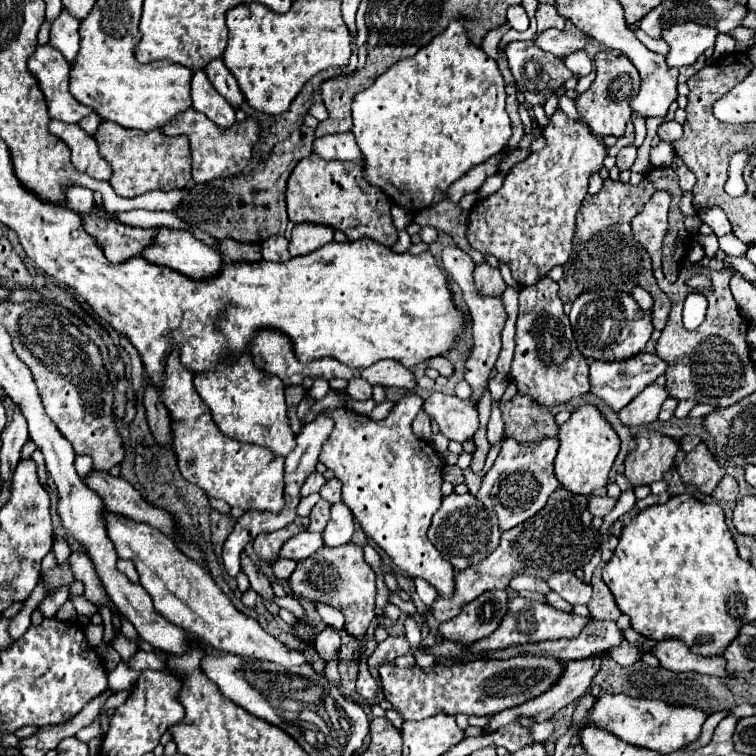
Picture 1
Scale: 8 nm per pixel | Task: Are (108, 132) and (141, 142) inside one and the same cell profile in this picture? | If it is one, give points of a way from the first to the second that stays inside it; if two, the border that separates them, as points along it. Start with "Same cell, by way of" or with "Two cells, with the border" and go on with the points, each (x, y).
Same cell, by way of (126, 138)

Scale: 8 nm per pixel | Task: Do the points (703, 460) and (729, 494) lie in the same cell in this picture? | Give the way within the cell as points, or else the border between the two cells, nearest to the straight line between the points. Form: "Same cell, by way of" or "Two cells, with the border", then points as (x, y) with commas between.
Two cells, with the border (711, 496), (711, 493), (713, 493), (713, 491), (717, 488), (719, 481), (721, 481), (721, 479), (723, 479), (723, 477), (726, 474)

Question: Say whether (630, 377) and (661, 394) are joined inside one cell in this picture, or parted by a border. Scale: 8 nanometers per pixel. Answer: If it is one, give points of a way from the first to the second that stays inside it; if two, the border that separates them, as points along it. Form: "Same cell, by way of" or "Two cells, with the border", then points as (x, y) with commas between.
Two cells, with the border (617, 413), (625, 405), (633, 402), (633, 399), (636, 399), (637, 395), (640, 395), (641, 391), (645, 390), (645, 387), (655, 382)

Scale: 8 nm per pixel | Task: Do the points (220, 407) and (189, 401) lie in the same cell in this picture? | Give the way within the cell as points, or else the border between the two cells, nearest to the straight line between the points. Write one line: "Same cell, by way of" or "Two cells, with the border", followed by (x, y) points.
Two cells, with the border (195, 374), (195, 389), (211, 410), (213, 421), (223, 435), (235, 441), (264, 447), (269, 449), (273, 455), (283, 457)

